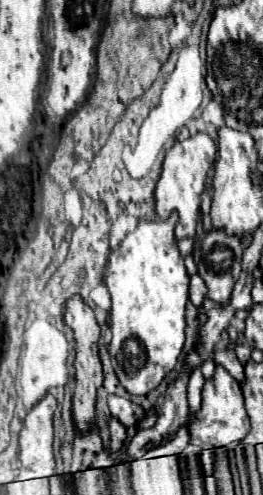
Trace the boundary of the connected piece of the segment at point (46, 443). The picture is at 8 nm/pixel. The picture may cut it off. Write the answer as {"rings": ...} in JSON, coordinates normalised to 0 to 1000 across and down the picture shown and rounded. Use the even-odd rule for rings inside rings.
{"rings":[[[175,798],[91,846],[91,867],[76,871],[76,964],[198,964],[205,956],[205,867],[198,838],[213,826],[213,806]]]}

